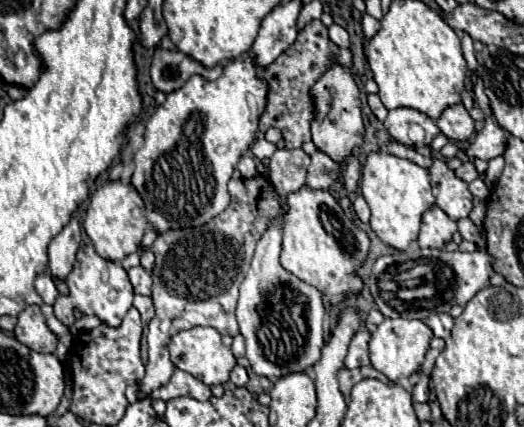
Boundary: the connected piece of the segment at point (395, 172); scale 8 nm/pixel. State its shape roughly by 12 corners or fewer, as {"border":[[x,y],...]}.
{"border":[[371,152],[361,194],[397,250],[435,204],[427,168]]}

